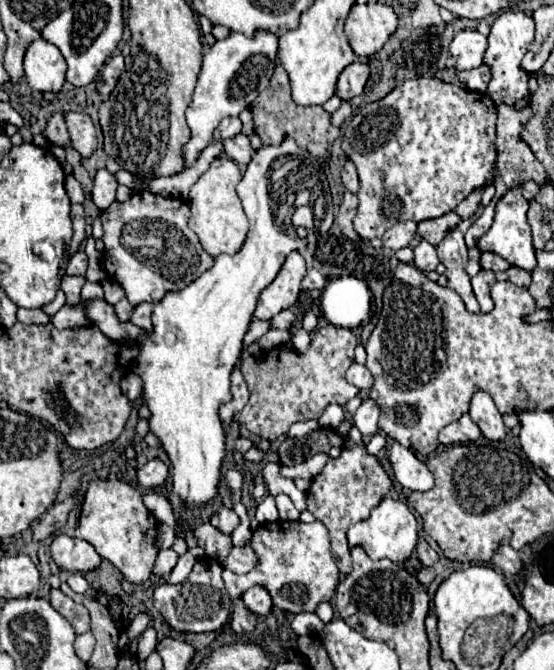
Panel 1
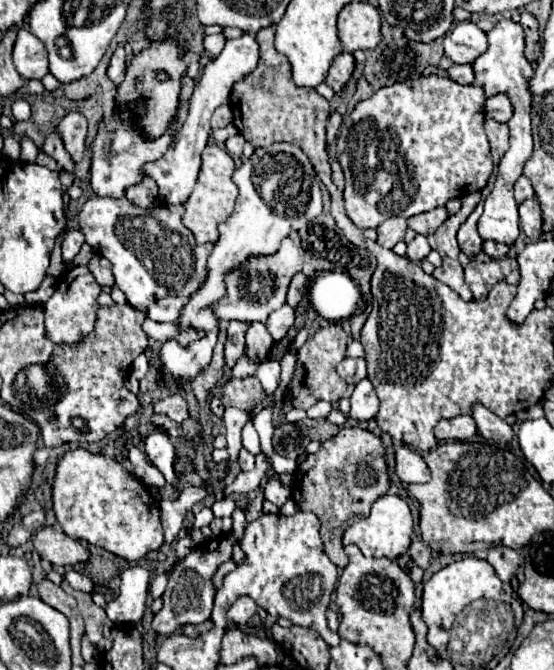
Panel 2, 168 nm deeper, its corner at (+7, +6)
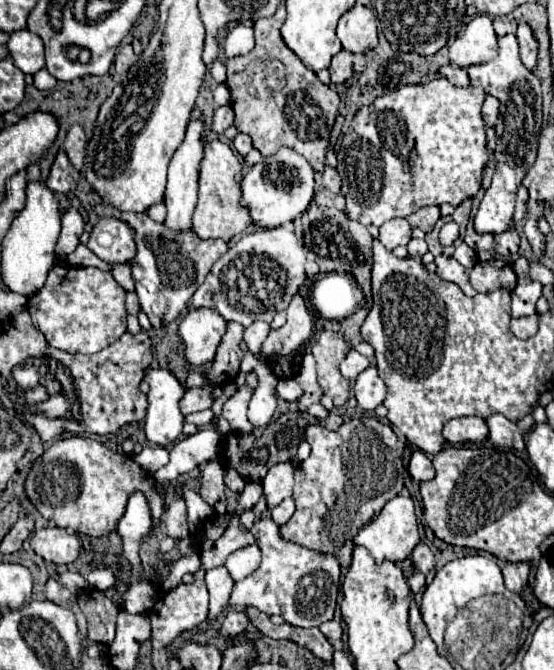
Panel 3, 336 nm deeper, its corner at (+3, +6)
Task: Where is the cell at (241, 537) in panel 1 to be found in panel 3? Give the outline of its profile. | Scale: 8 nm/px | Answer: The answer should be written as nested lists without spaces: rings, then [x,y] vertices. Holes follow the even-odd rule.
[[[252,544],[248,548],[242,548],[242,550],[236,550],[234,554],[230,554],[224,566],[230,572],[230,578],[234,582],[238,582],[238,580],[246,578],[248,574],[252,574],[258,564],[260,564],[260,550],[256,544]]]

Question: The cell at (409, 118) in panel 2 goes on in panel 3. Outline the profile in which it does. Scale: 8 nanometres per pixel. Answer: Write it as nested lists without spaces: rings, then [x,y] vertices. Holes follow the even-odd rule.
[[[436,78],[428,84],[416,84],[416,86],[402,86],[390,94],[384,94],[380,98],[376,98],[370,106],[364,106],[358,110],[358,114],[354,116],[348,132],[344,134],[342,142],[340,142],[340,148],[336,152],[338,156],[338,172],[340,172],[340,178],[342,178],[342,194],[346,198],[346,216],[350,220],[358,220],[360,224],[368,226],[368,224],[374,224],[374,226],[382,226],[386,220],[392,220],[392,218],[406,218],[410,216],[412,212],[424,208],[424,206],[430,206],[430,204],[452,204],[452,206],[458,206],[462,204],[466,198],[472,198],[476,196],[476,192],[480,190],[480,184],[482,184],[482,174],[484,174],[484,166],[488,162],[488,152],[486,152],[486,126],[482,122],[482,116],[480,116],[480,108],[482,108],[482,102],[486,98],[486,92],[480,90],[480,88],[474,88],[474,86],[468,86],[468,88],[458,88],[458,86],[452,86],[446,78]]]

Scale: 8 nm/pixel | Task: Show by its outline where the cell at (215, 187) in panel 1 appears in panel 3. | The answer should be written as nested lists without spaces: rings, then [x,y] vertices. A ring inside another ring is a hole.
[[[212,140],[204,144],[204,156],[200,160],[200,178],[198,178],[198,204],[192,216],[192,230],[200,238],[222,238],[232,240],[234,236],[242,234],[252,222],[248,208],[240,206],[242,190],[242,164],[234,156],[232,148],[220,140]]]

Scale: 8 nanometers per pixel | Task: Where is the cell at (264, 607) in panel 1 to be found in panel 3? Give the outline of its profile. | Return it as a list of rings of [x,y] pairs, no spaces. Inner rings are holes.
[[[230,610],[230,612],[226,614],[222,626],[220,626],[220,634],[226,636],[226,638],[234,638],[234,636],[238,636],[240,632],[244,632],[246,626],[248,626],[246,614],[240,612],[240,610]]]

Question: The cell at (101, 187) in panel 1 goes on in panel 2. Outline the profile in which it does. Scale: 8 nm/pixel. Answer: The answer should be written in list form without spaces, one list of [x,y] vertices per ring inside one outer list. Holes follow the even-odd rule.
[[[188,76],[182,78],[182,92],[180,92],[180,106],[178,106],[178,114],[176,118],[170,122],[168,130],[156,138],[156,140],[148,140],[144,138],[136,128],[134,128],[134,118],[130,112],[122,112],[116,116],[106,116],[104,122],[98,128],[98,134],[94,138],[92,144],[92,168],[90,168],[90,186],[98,196],[112,196],[112,198],[120,198],[124,196],[126,188],[132,184],[140,184],[142,182],[142,174],[140,168],[144,162],[148,160],[156,160],[160,156],[164,156],[168,144],[172,142],[172,136],[176,134],[176,130],[180,128],[180,124],[184,122],[184,116],[188,112],[188,98],[192,94],[194,88],[194,80],[190,80]]]

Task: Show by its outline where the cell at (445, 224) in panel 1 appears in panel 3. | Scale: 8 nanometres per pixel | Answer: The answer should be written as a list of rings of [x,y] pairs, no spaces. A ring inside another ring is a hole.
[[[426,206],[426,208],[420,208],[418,212],[410,214],[406,220],[410,226],[416,226],[424,232],[430,232],[438,218],[440,218],[440,208],[438,206]]]

